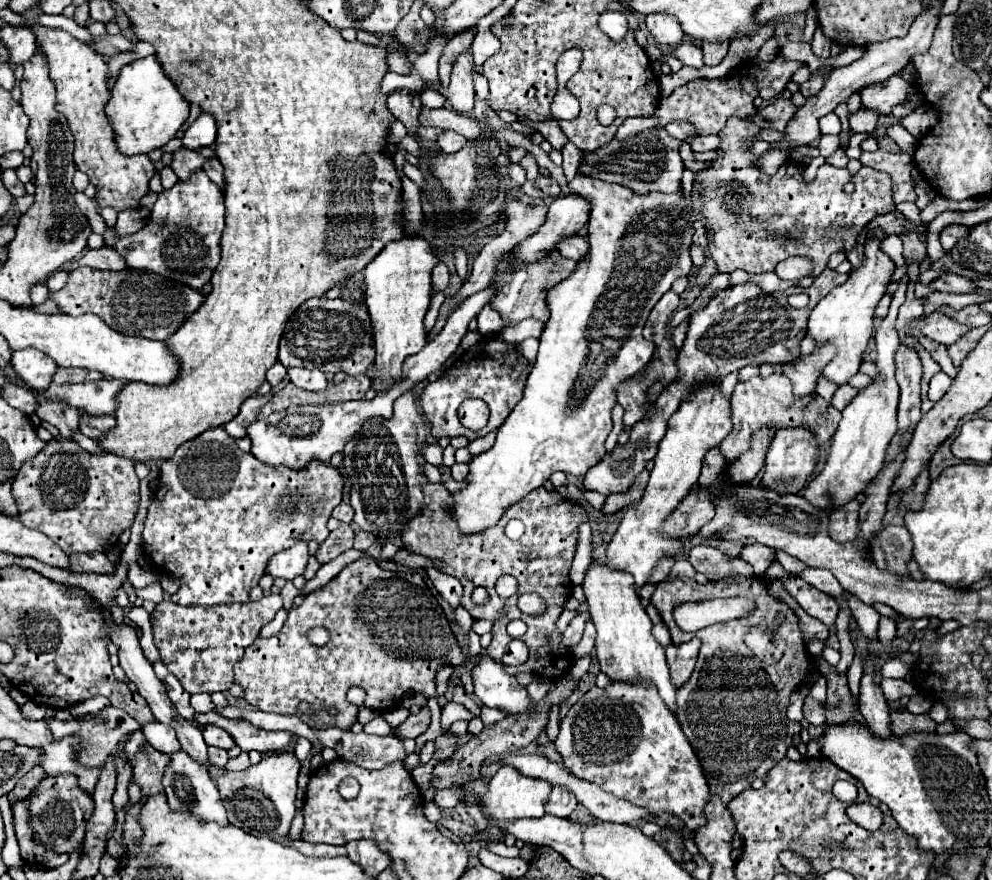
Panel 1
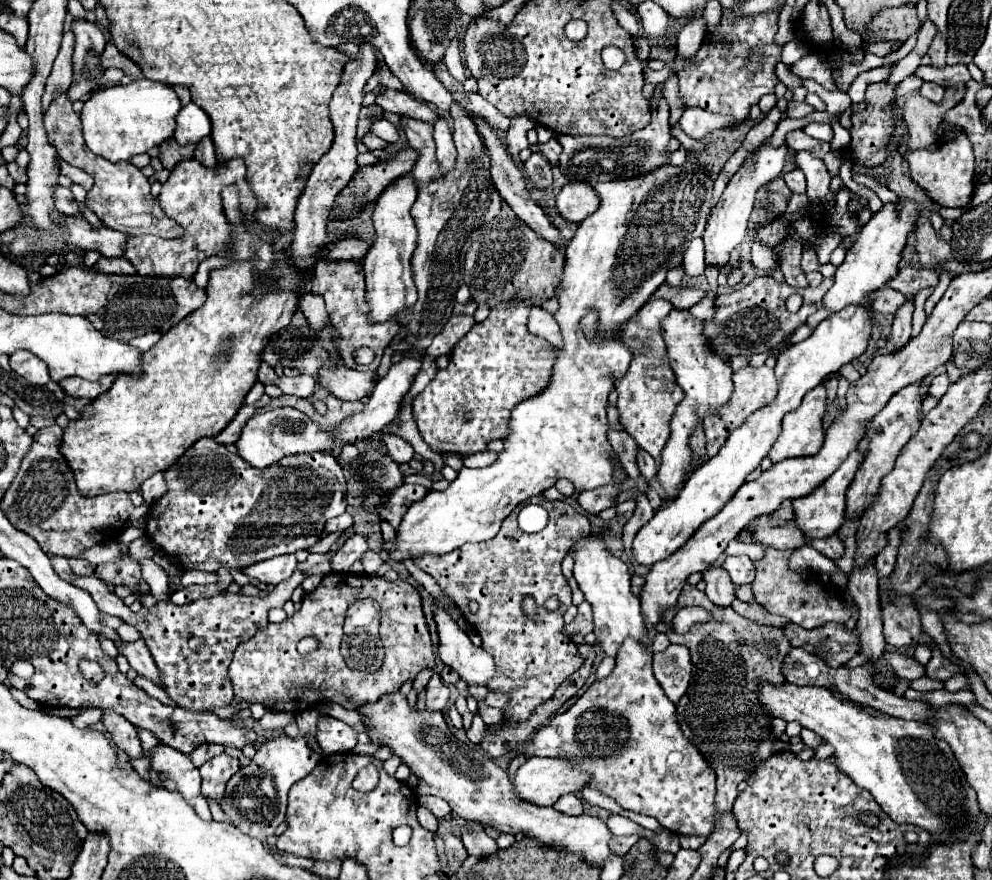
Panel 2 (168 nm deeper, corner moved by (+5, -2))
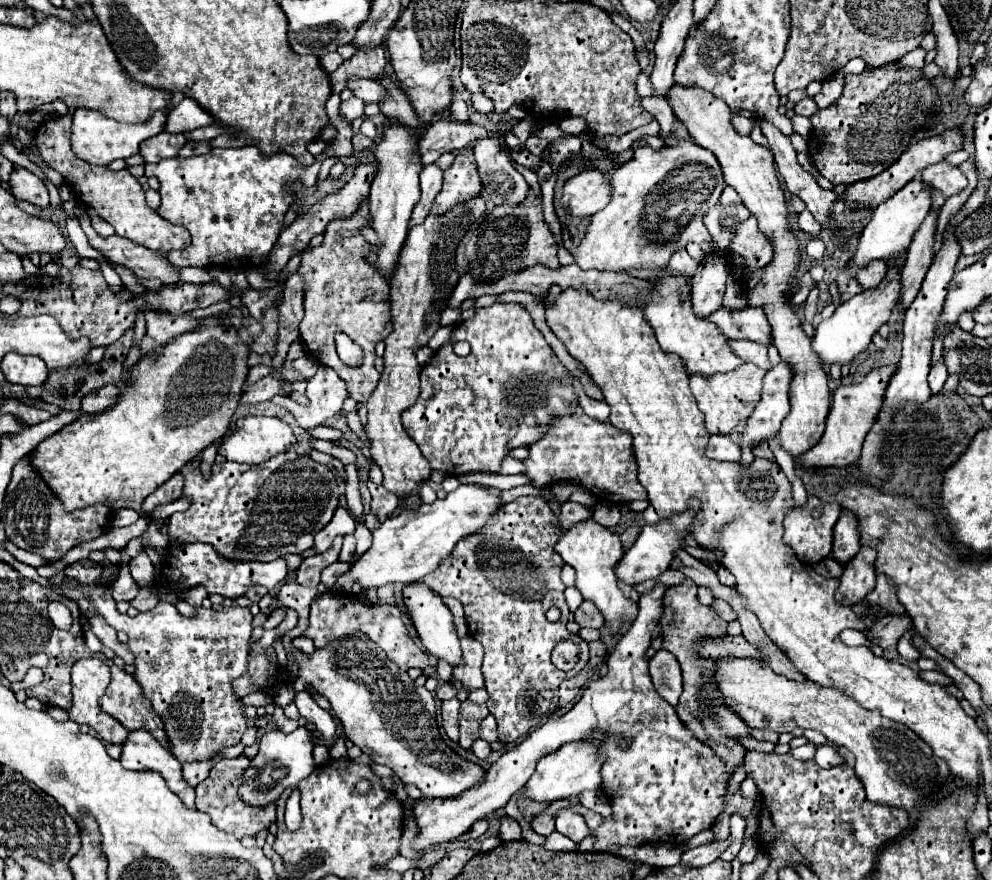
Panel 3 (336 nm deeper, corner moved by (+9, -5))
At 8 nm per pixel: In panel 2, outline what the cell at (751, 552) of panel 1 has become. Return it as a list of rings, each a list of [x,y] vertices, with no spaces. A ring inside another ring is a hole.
[[[747,555],[727,557],[723,567],[725,567],[727,573],[731,573],[731,579],[739,585],[753,583],[753,579],[755,579],[755,563]]]

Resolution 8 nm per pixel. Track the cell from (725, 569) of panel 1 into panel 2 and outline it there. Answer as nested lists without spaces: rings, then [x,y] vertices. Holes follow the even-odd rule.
[[[709,565],[705,571],[701,571],[701,575],[703,575],[703,581],[707,583],[705,593],[713,603],[727,607],[735,601],[735,587],[737,585],[731,581],[729,573],[725,573],[723,567]]]

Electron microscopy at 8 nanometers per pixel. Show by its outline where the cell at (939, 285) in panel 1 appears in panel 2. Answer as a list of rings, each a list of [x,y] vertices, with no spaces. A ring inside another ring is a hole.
[[[901,267],[897,277],[889,283],[889,287],[905,293],[907,297],[915,297],[921,289],[937,287],[939,283],[939,271],[937,269],[919,269],[919,267]]]

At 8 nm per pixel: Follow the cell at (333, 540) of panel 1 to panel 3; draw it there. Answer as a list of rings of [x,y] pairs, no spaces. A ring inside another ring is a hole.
[[[69,580],[73,588],[89,594],[105,620],[129,636],[127,644],[135,656],[135,680],[145,700],[163,720],[169,752],[181,762],[203,762],[219,756],[223,748],[241,742],[247,730],[243,702],[235,696],[231,682],[247,674],[247,648],[251,636],[249,608],[231,606],[223,610],[199,608],[197,618],[185,618],[169,602],[159,602],[153,610],[135,618],[119,614],[107,586],[85,586]]]

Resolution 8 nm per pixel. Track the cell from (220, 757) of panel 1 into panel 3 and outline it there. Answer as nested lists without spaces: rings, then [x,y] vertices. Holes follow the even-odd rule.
[[[239,756],[239,758],[217,758],[211,774],[207,780],[203,780],[195,792],[195,806],[197,810],[209,814],[209,818],[213,820],[213,824],[223,830],[233,834],[235,838],[245,838],[245,836],[257,836],[261,830],[269,830],[269,826],[275,822],[275,804],[267,804],[267,806],[251,806],[247,802],[241,800],[239,796],[239,786],[243,782],[243,774],[249,768],[251,760],[247,756]]]

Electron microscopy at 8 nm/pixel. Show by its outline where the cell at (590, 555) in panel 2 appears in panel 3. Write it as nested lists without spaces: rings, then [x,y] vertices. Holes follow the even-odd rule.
[[[587,518],[583,522],[573,524],[569,530],[563,532],[559,538],[555,552],[563,556],[563,560],[575,568],[577,580],[575,586],[583,594],[585,600],[593,600],[597,608],[603,612],[605,622],[611,630],[621,630],[625,624],[631,624],[637,616],[637,604],[629,598],[623,596],[623,592],[617,586],[617,576],[615,576],[615,564],[619,558],[625,554],[625,548],[615,532],[609,528],[597,524],[593,518]]]

